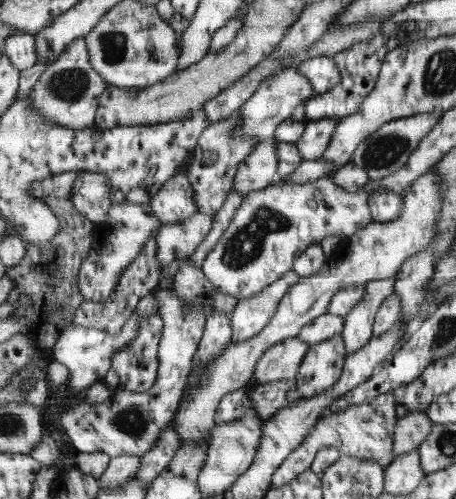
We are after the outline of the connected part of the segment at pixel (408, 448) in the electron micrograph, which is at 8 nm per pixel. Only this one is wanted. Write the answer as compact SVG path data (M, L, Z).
M426 411L401 417L395 429L393 457L417 450L432 433L434 422Z

